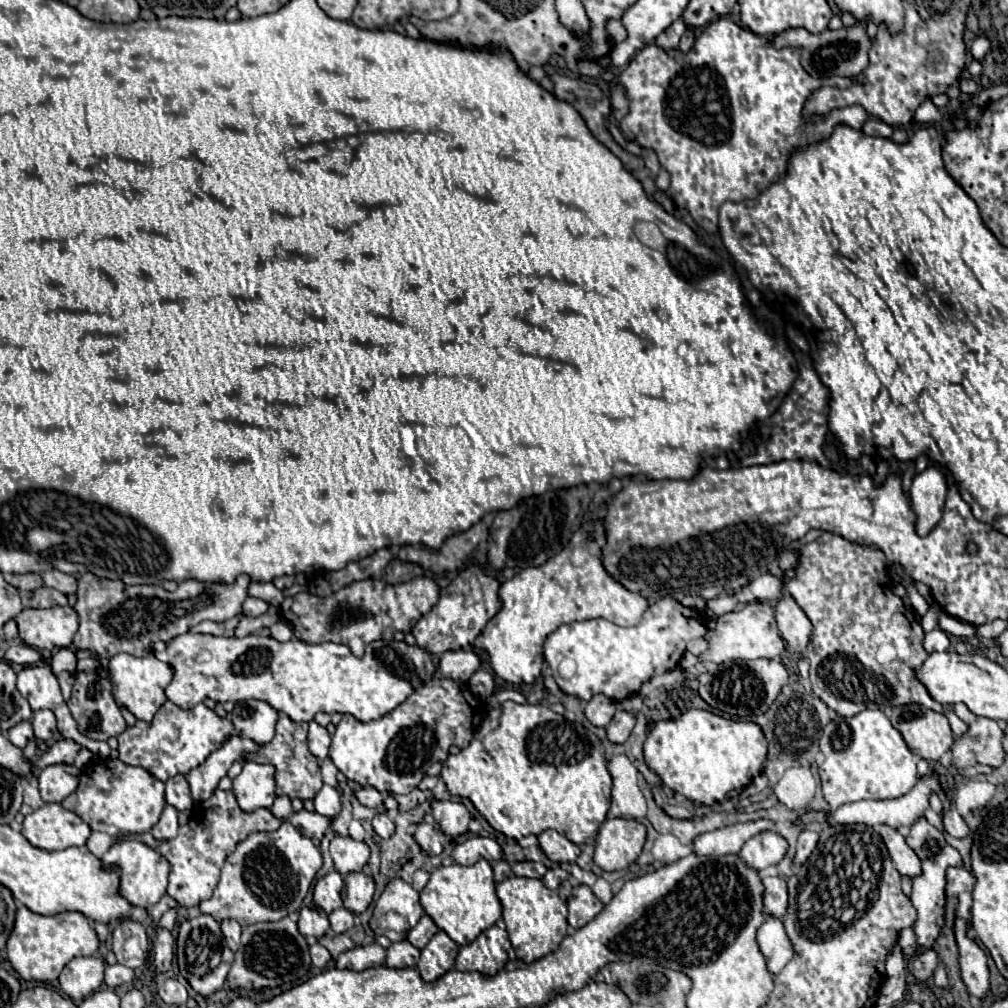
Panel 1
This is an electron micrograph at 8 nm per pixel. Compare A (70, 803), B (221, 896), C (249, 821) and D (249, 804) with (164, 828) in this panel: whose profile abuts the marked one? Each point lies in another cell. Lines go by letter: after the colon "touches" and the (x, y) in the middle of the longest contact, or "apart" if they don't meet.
A: touches (158, 818)
B: apart
C: touches (174, 836)
D: apart

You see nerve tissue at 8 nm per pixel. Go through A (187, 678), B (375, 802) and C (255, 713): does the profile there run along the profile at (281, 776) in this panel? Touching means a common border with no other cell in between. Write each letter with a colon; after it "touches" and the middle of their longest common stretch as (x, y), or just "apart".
A: touches (292, 719)
B: apart
C: touches (275, 731)

